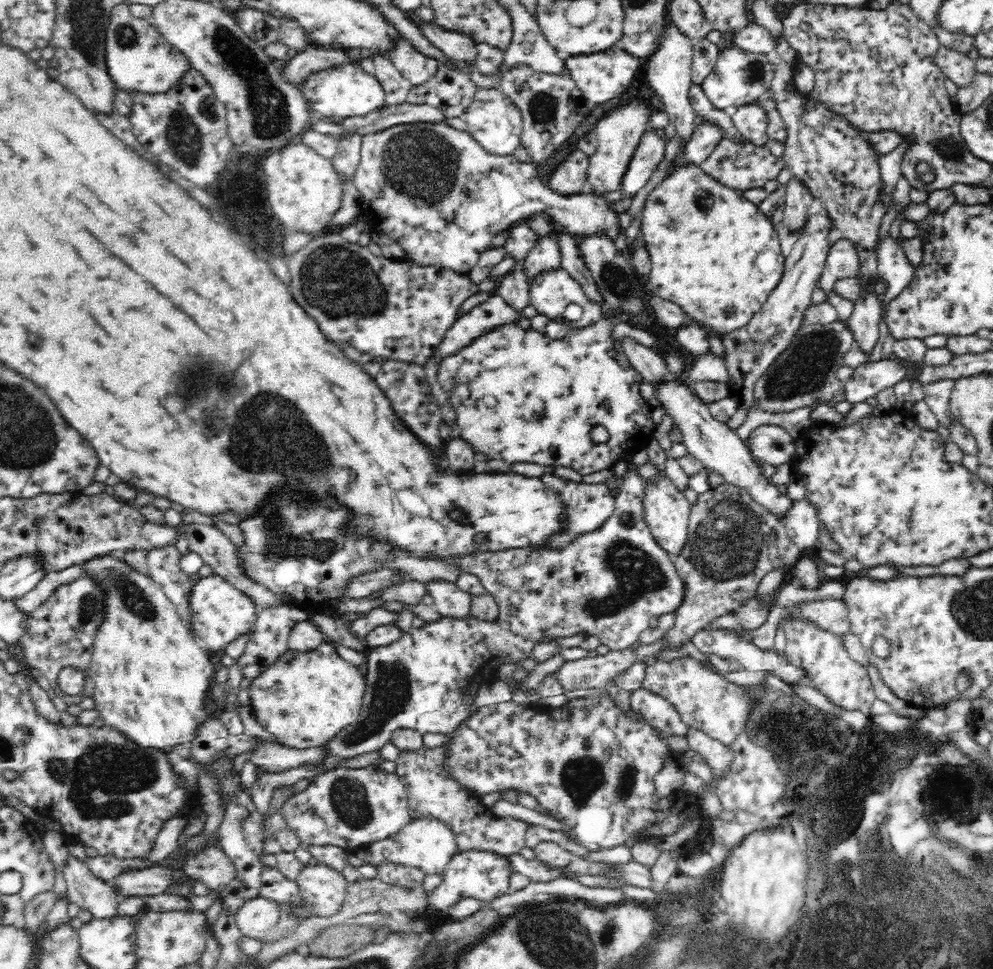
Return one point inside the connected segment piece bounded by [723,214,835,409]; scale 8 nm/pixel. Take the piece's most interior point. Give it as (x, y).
(749, 351)

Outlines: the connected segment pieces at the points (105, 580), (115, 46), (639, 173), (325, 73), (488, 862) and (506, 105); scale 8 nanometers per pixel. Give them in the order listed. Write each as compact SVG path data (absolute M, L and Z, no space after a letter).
M95 557L91 559L88 564L84 564L85 575L94 577L97 581L109 590L109 597L107 600L107 612L104 616L104 622L100 626L99 631L94 636L93 656L88 670L85 672L87 678L91 681L92 697L94 701L94 709L99 712L99 717L104 720L109 727L115 728L121 732L130 742L141 747L156 748L165 754L170 754L176 746L184 746L184 744L191 744L196 740L198 728L211 718L210 711L208 711L208 698L210 698L210 690L214 682L214 674L218 666L212 663L208 652L201 645L200 640L195 636L191 629L191 625L184 621L183 617L178 612L178 607L166 597L161 586L156 583L150 576L146 576L132 567L130 567L124 560L118 560L114 557Z
M124 2L114 6L110 11L105 60L118 90L130 94L165 94L183 80L190 70L193 70L188 56L169 44L150 19L133 17L129 5Z
M647 130L642 135L633 161L630 163L622 188L623 195L632 196L646 186L658 164L664 160L664 156L666 156L665 138Z
M346 64L327 70L320 70L308 75L298 85L304 99L310 104L310 110L320 112L322 117L348 118L348 116L364 116L373 110L385 107L381 84L374 75L366 73L358 64Z
M461 851L445 866L441 884L427 898L425 908L449 915L451 909L464 898L492 901L511 892L509 886L512 874L514 872L508 868L508 861L503 855L490 851Z
M478 88L472 104L470 104L469 108L464 112L462 119L466 122L467 131L472 135L472 138L476 140L488 154L506 156L513 154L516 148L519 147L523 132L523 117L516 105L514 105L500 89Z

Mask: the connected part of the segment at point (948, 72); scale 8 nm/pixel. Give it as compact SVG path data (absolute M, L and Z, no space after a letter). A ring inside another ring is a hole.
M940 45L936 52L936 64L943 71L946 78L958 87L964 87L973 81L977 70L975 61L958 50Z

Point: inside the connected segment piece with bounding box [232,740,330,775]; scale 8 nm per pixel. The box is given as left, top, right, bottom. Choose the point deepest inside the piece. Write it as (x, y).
(276, 758)

